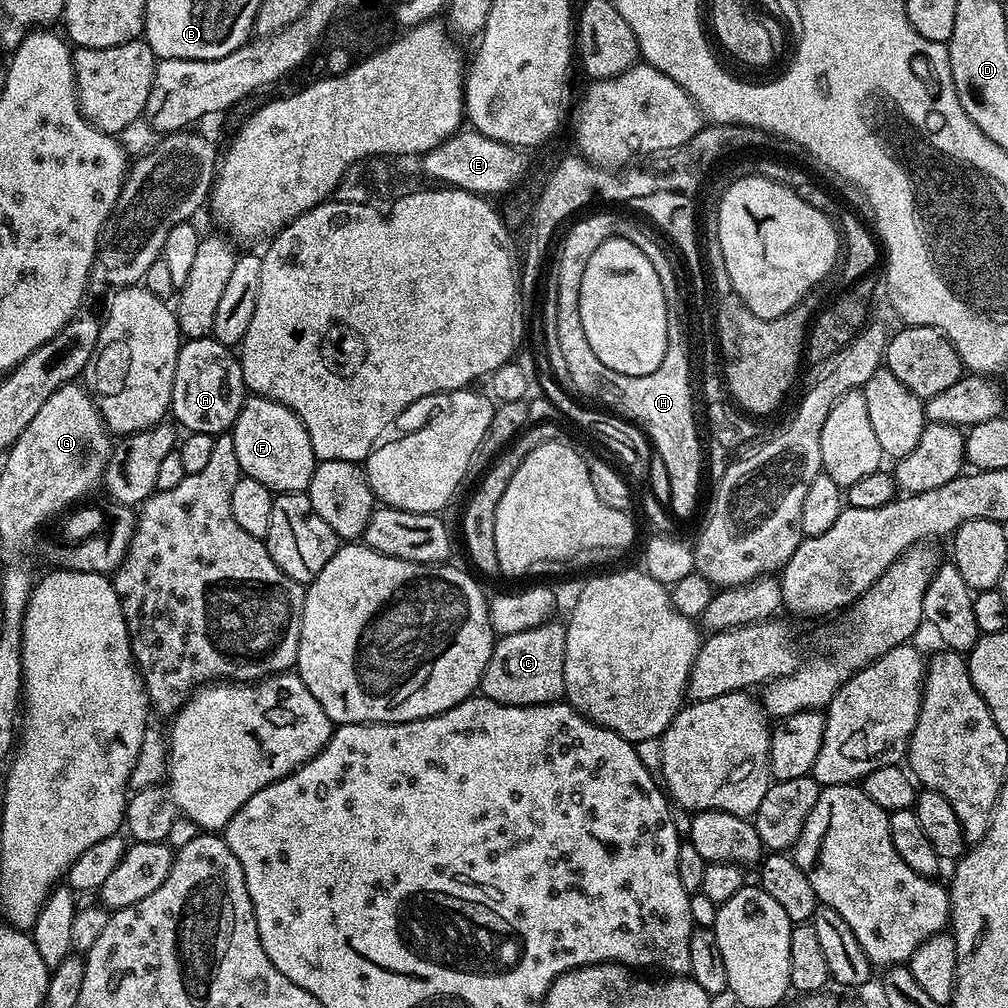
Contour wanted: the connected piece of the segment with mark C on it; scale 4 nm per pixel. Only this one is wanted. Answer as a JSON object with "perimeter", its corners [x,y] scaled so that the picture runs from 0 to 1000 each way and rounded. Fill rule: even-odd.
{"perimeter":[[[559,618],[536,619],[514,629],[497,631],[489,638],[486,657],[476,674],[475,689],[506,700],[551,698],[560,690],[562,627]]]}

